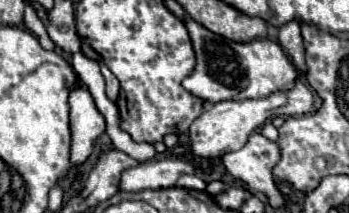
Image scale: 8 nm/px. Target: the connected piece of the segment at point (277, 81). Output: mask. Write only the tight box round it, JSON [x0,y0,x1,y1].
[183,18,301,102]

